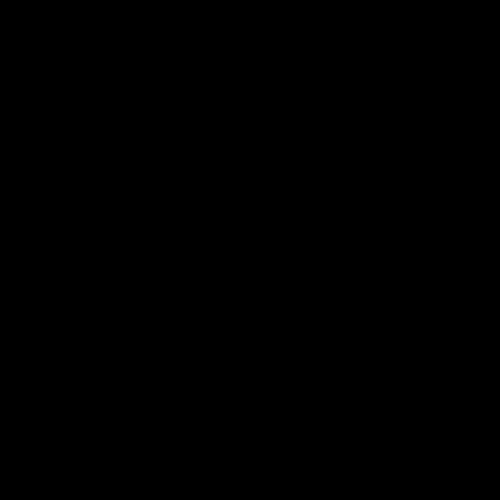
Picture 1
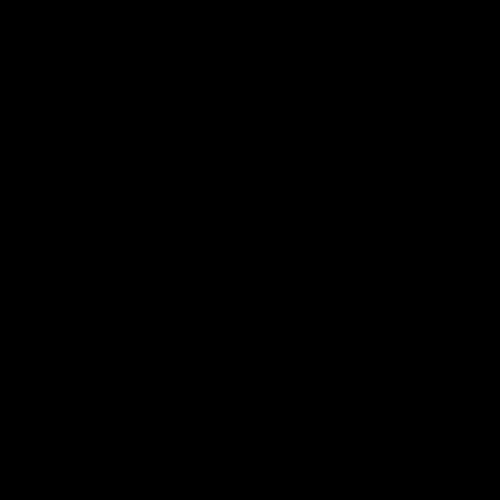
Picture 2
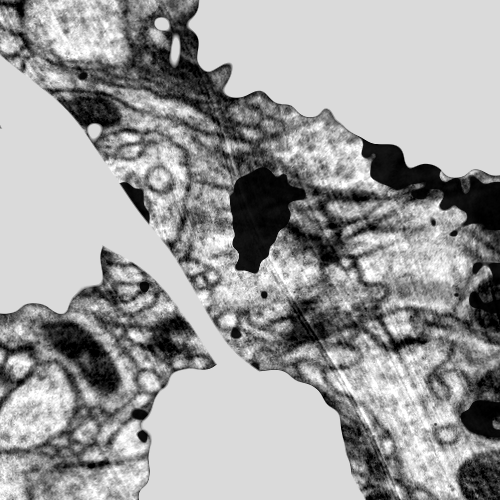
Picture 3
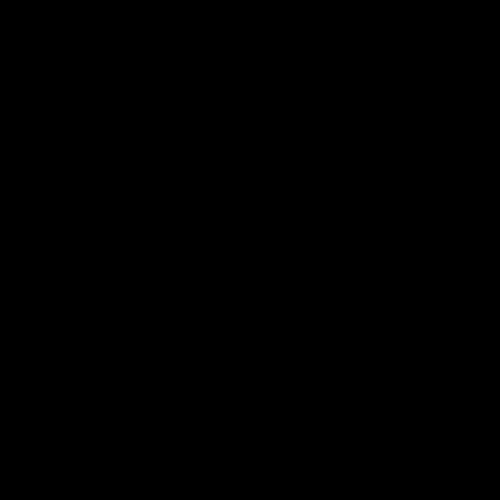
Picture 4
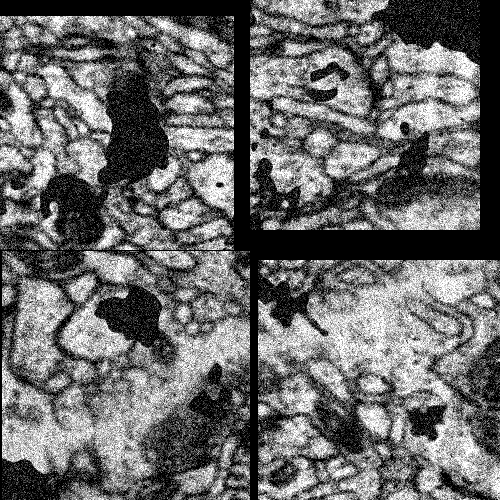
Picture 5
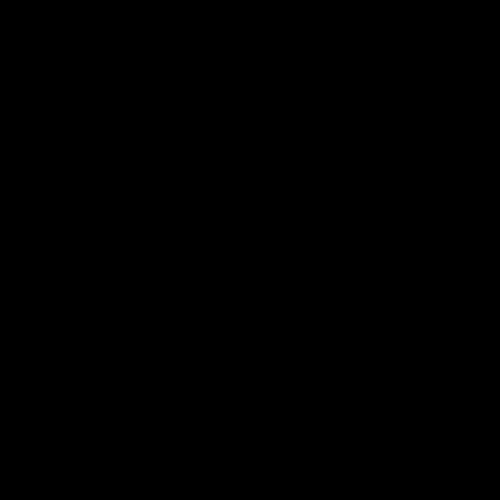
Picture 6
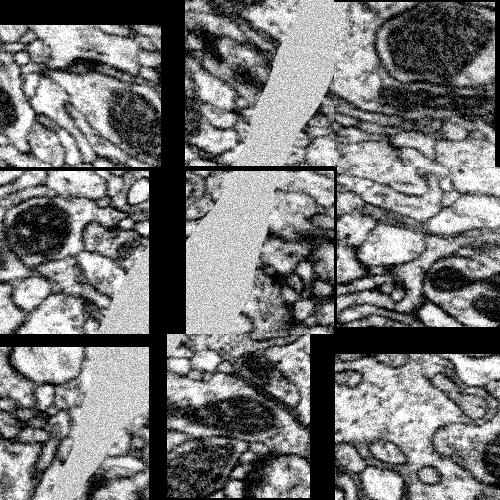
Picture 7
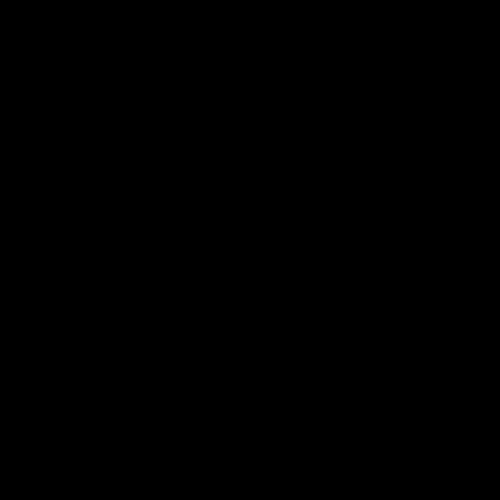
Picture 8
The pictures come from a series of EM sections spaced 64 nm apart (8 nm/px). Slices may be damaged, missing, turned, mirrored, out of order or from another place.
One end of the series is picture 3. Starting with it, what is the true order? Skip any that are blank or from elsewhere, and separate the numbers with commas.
3, 5, 7

